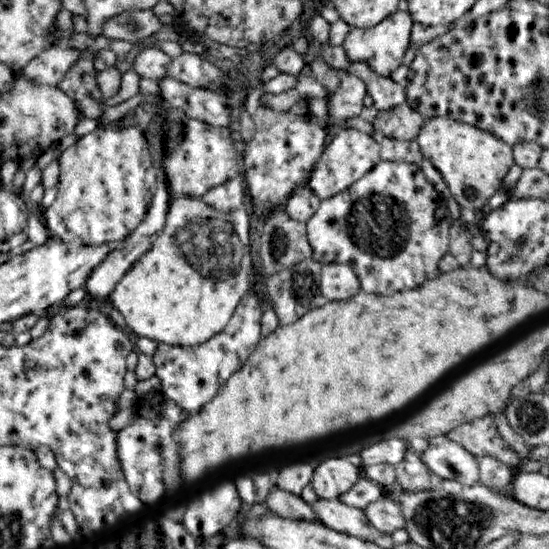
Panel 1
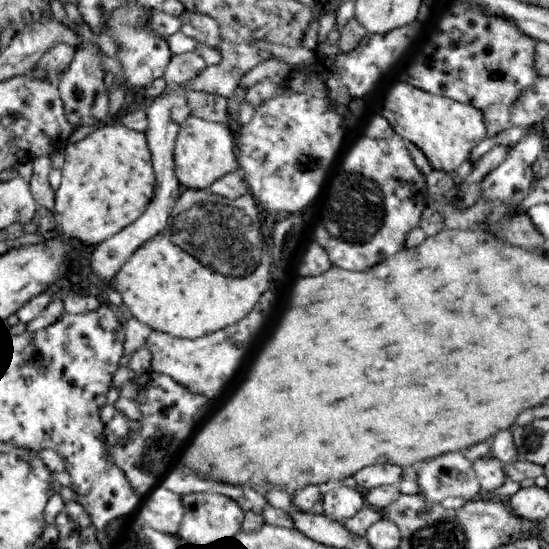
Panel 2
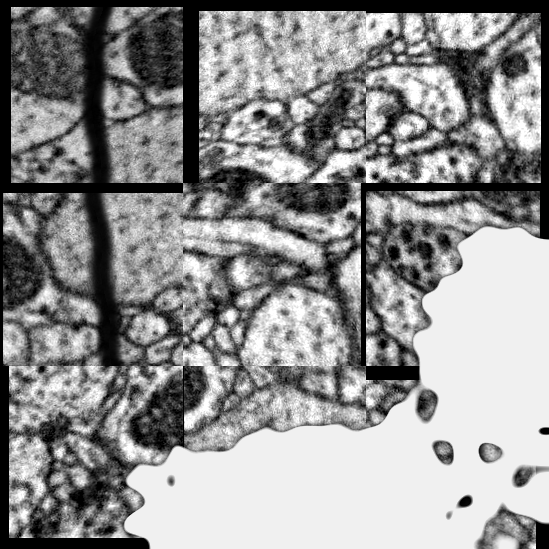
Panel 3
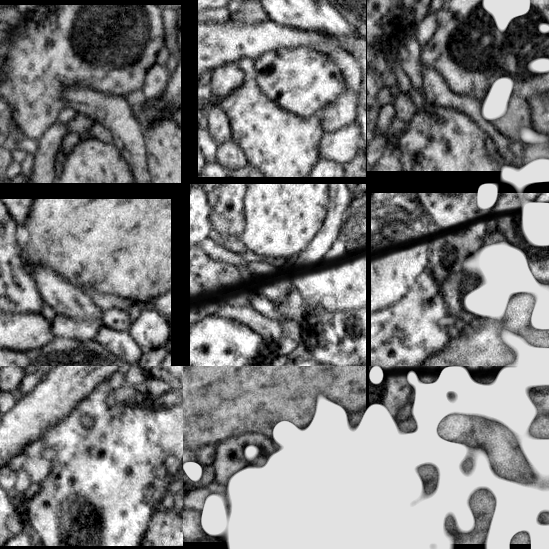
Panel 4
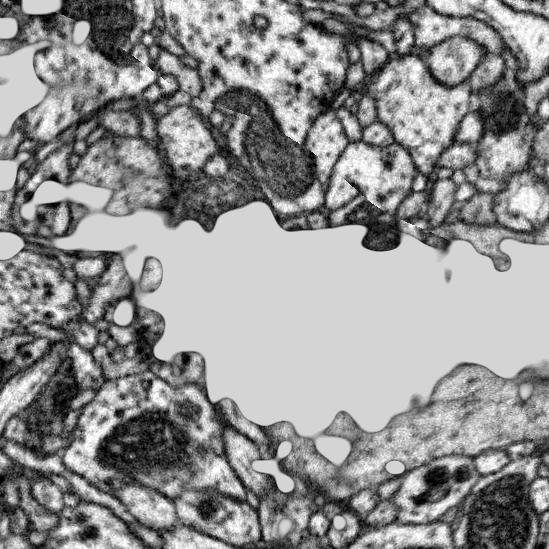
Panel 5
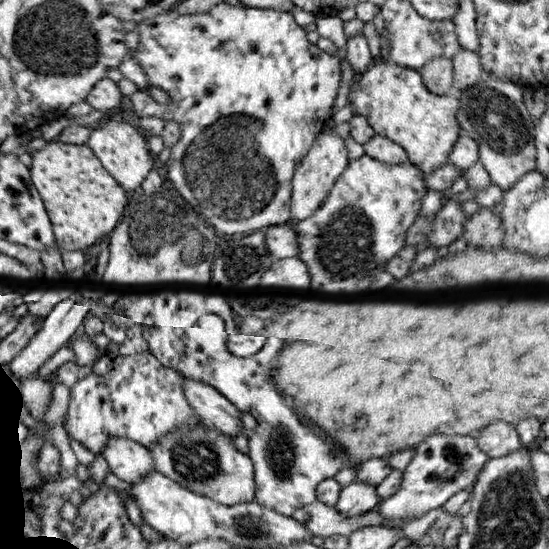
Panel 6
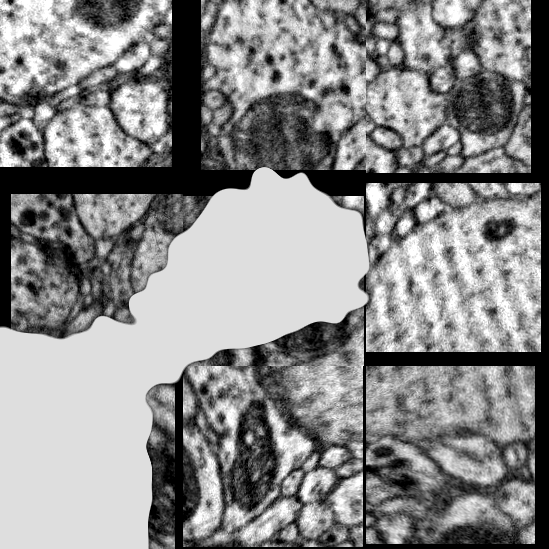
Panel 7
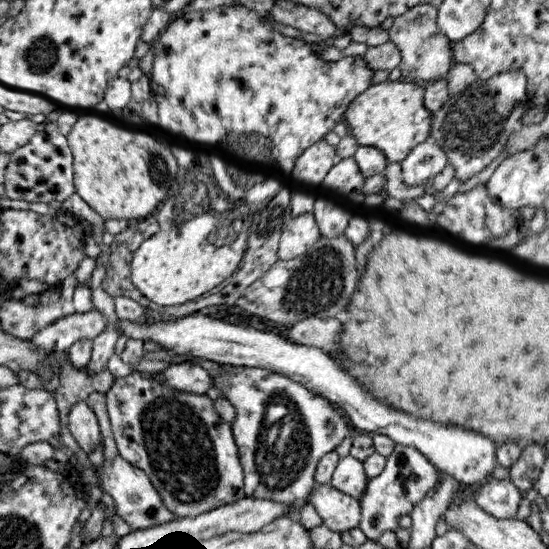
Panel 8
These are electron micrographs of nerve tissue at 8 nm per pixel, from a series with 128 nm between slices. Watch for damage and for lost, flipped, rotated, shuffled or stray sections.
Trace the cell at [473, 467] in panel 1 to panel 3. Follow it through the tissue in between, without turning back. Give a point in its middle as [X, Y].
[259, 120]

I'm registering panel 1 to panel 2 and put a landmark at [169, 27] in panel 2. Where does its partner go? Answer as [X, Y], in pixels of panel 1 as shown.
[162, 26]

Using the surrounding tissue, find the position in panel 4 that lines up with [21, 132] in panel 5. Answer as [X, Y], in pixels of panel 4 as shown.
[5, 128]

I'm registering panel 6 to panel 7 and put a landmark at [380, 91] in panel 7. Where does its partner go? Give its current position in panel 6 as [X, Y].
[367, 91]

